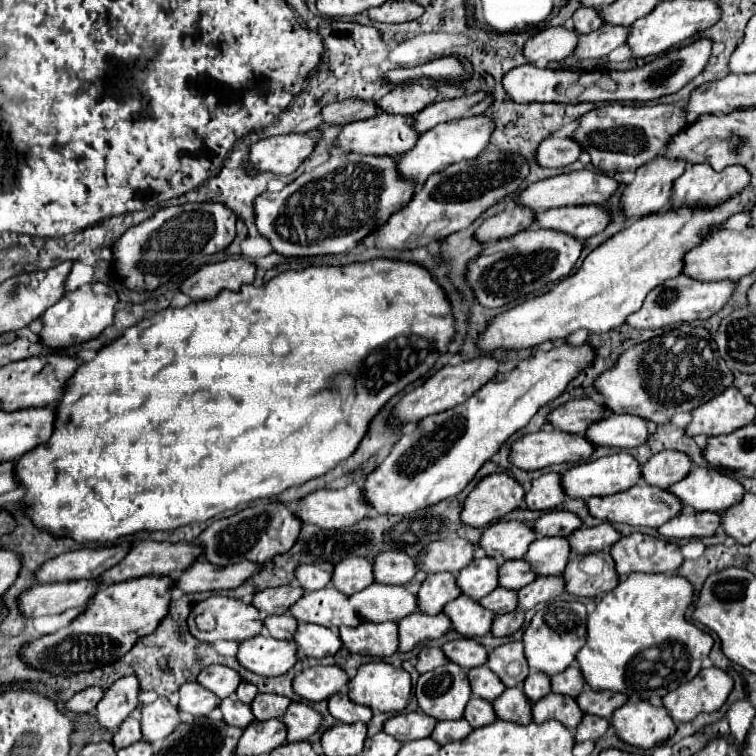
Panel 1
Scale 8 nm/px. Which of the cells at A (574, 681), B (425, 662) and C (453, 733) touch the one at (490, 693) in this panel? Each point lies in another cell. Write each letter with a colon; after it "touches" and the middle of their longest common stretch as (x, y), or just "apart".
A: apart
B: apart
C: apart

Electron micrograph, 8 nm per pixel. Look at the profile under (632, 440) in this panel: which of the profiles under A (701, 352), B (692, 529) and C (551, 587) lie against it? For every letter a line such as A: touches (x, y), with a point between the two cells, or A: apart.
A: touches (631, 414)
B: apart
C: apart

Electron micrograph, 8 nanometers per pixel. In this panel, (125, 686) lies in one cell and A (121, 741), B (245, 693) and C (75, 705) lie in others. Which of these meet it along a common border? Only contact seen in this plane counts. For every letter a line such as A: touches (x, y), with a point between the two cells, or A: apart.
A: touches (120, 723)
B: apart
C: touches (98, 701)

